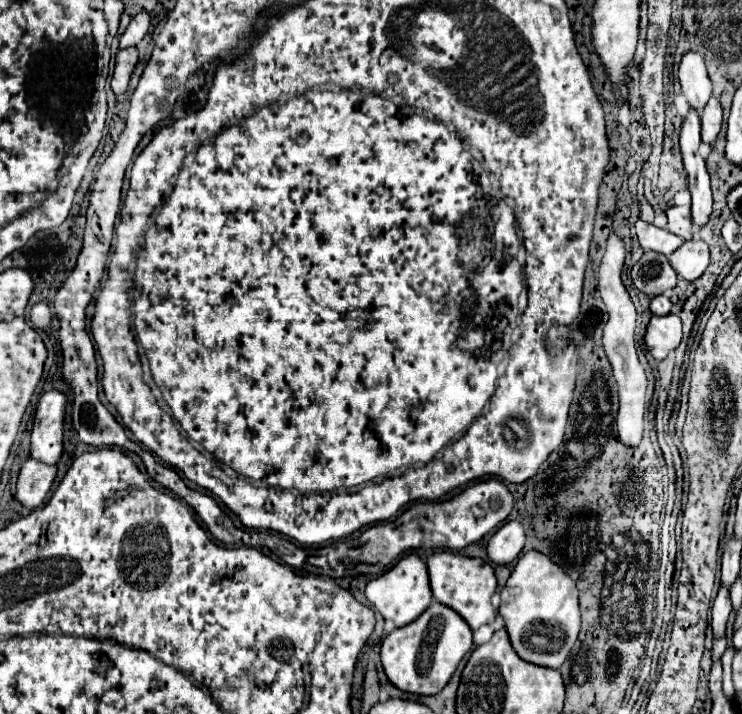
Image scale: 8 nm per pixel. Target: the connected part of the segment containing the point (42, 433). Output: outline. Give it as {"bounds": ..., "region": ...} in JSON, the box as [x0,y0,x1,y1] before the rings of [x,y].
{"bounds":[32,390,68,464],"region":[[[48,390],[42,394],[32,428],[32,458],[48,464],[56,464],[60,460],[66,406],[68,396],[64,392]]]}

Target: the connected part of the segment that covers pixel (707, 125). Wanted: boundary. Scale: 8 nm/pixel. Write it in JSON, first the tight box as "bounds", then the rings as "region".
{"bounds":[702,98,722,144],"region":[[[710,98],[702,112],[702,142],[712,144],[722,128],[722,106],[716,98]]]}

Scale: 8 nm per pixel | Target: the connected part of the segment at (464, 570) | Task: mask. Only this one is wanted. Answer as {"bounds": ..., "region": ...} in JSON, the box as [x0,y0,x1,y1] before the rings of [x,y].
{"bounds":[428,552,498,630],"region":[[[434,552],[428,558],[428,574],[430,574],[430,586],[432,586],[434,598],[440,604],[446,604],[452,610],[456,610],[472,630],[494,622],[496,610],[490,598],[498,588],[498,580],[492,564],[480,558],[468,558],[454,552]]]}

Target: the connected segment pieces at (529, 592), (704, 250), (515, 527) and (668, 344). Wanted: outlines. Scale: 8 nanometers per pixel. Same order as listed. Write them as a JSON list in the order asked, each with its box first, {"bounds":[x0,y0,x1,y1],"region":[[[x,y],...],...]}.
[{"bounds":[500,552,580,668],"region":[[[524,552],[500,592],[500,614],[522,660],[546,668],[560,668],[580,634],[578,588],[570,574],[542,552]]]},{"bounds":[668,240,710,282],"region":[[[690,240],[674,250],[668,260],[680,278],[692,282],[700,278],[700,274],[704,274],[704,270],[708,268],[710,250],[704,240]]]},{"bounds":[488,522,524,564],"region":[[[520,522],[502,524],[488,542],[488,558],[496,564],[510,564],[524,546],[524,530]]]},{"bounds":[644,314,682,362],"region":[[[676,314],[652,316],[644,334],[644,344],[656,362],[664,360],[672,350],[676,350],[680,340],[682,340],[682,322]]]}]

